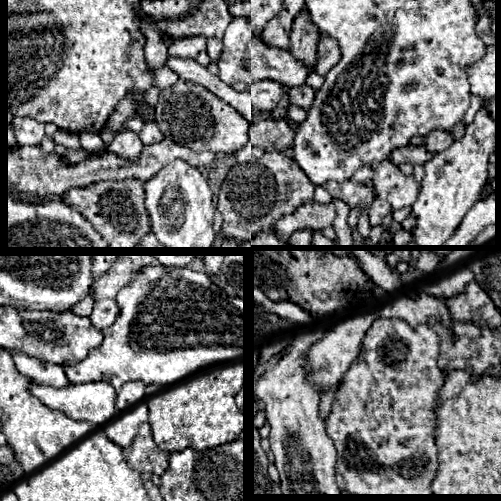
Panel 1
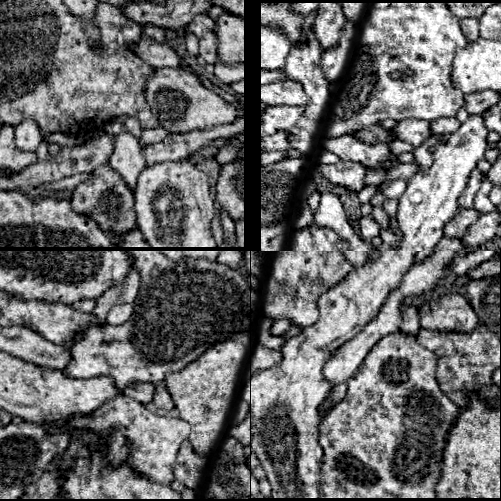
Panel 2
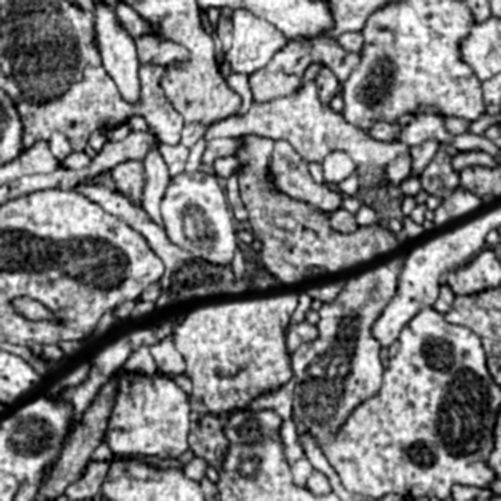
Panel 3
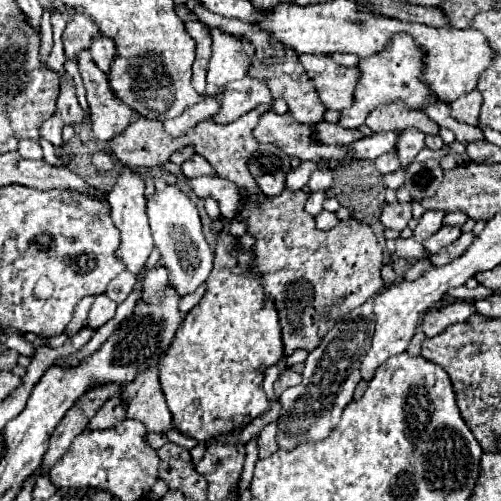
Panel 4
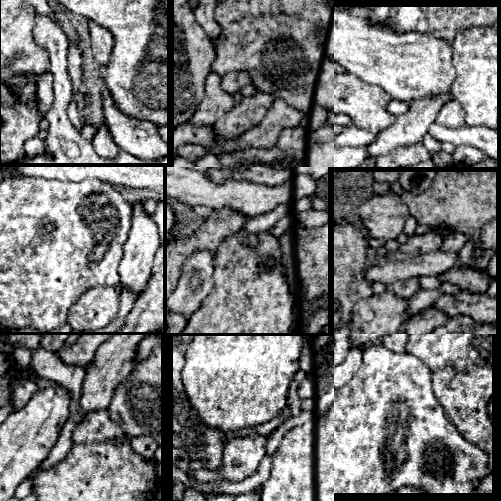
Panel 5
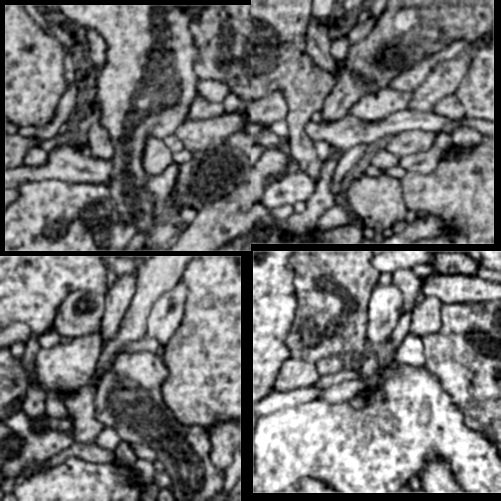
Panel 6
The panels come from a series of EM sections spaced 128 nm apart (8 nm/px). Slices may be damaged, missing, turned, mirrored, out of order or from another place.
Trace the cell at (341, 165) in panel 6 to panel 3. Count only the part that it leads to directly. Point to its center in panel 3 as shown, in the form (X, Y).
(422, 154)

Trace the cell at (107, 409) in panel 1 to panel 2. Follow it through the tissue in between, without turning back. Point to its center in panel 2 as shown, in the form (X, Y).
(38, 394)

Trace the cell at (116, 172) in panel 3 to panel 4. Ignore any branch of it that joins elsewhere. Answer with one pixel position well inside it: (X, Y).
(104, 161)

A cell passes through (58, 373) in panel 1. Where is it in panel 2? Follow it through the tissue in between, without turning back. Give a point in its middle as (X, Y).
(22, 343)

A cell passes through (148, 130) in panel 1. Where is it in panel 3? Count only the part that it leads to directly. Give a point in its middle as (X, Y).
(192, 132)

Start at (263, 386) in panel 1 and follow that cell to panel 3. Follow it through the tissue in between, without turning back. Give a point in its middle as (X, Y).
(344, 368)

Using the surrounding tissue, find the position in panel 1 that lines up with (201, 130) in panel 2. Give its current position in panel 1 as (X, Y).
(209, 139)

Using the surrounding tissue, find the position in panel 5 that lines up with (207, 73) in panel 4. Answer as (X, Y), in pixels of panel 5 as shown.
(224, 74)

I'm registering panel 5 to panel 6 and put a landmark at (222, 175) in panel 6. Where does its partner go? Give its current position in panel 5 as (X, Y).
(226, 174)

